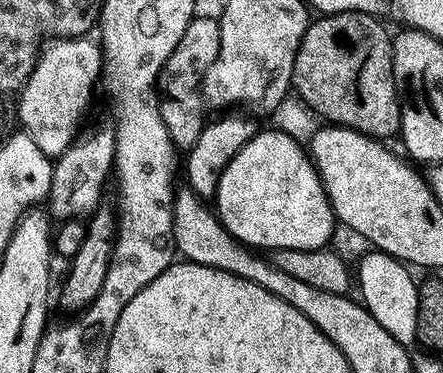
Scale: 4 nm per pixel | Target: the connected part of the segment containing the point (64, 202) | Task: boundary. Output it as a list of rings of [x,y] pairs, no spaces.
[[[107,127],[107,129],[97,130],[96,133],[85,133],[75,137],[71,146],[54,162],[51,171],[49,213],[59,223],[83,219],[94,213],[96,207],[101,204],[99,195],[103,191],[103,183],[107,177],[109,179],[113,171],[115,164],[114,128]]]

